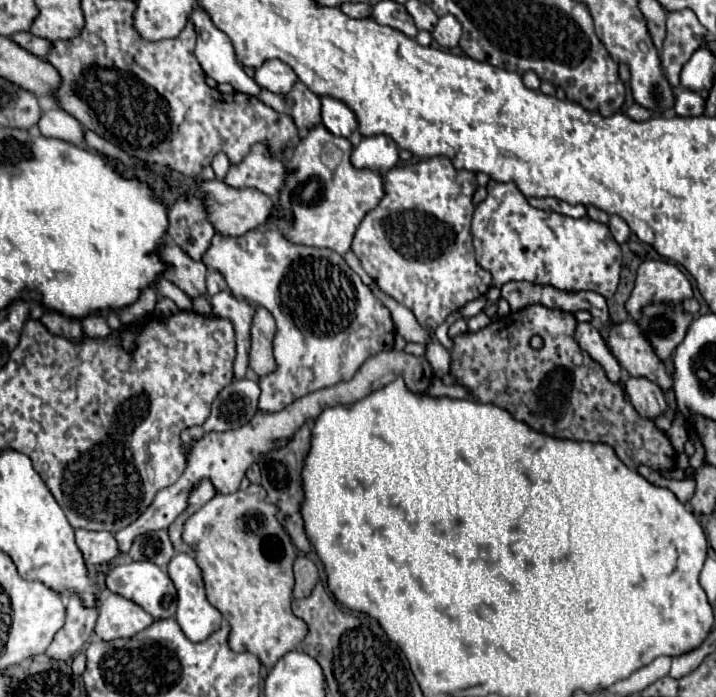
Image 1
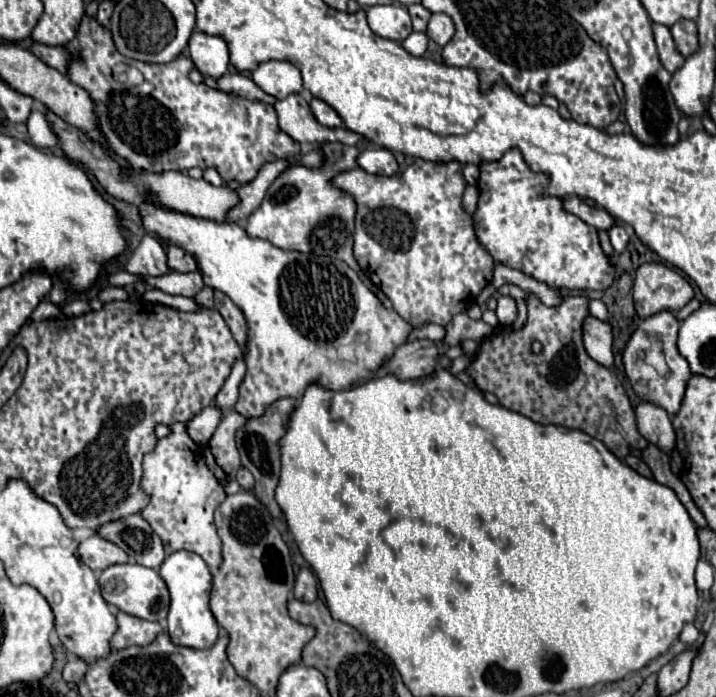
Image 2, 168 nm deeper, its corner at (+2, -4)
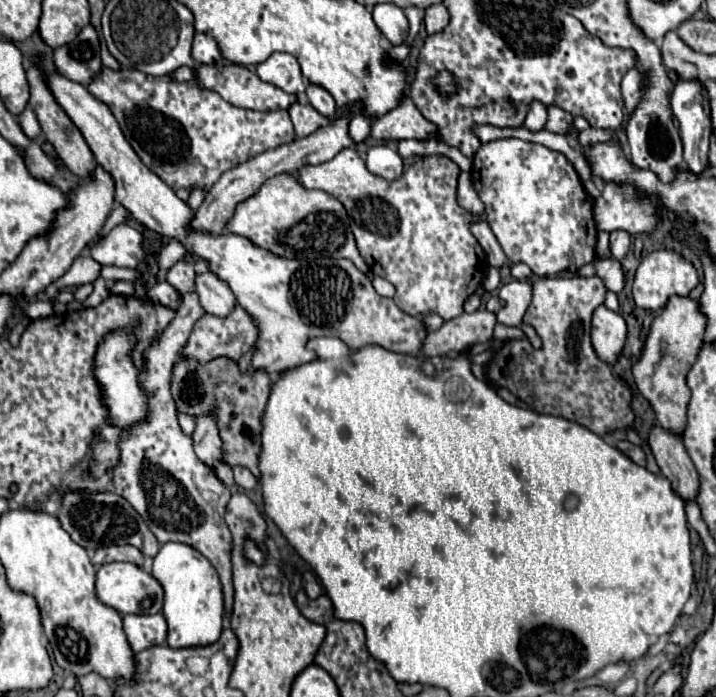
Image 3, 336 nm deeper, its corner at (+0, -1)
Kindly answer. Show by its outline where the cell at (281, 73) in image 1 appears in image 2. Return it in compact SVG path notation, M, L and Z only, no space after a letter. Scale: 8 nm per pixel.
M264 62L252 72L252 80L278 100L302 92L302 76L290 62Z

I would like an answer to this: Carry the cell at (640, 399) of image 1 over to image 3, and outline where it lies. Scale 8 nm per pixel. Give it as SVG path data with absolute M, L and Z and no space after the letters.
M654 427L650 433L650 449L660 473L672 483L674 493L684 501L696 501L698 473L684 449L684 443L662 427Z

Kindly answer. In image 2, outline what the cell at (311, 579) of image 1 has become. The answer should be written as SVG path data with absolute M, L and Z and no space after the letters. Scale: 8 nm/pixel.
M300 568L298 576L296 576L296 584L294 584L294 598L296 600L304 600L304 602L312 602L316 600L316 576L310 568Z

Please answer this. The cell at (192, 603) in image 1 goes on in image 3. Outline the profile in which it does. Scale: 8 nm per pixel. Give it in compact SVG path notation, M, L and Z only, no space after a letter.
M184 543L160 545L160 551L152 563L152 575L164 589L164 617L168 623L168 645L172 649L182 647L206 647L218 641L222 633L224 601L222 585L216 569L194 547Z

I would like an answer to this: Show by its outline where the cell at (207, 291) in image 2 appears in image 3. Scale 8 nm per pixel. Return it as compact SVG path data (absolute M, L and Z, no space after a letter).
M182 295L182 303L176 309L172 323L158 333L154 345L142 353L146 365L142 365L138 373L138 385L148 397L148 415L138 425L122 429L122 437L118 437L120 461L110 469L110 475L112 491L122 495L142 515L160 543L186 543L198 549L214 565L224 589L226 615L232 615L232 535L224 521L224 507L230 499L230 491L214 473L210 473L210 467L200 463L194 455L192 439L178 427L178 413L170 395L170 369L178 357L178 349L186 345L194 323L202 315L204 309L200 307L198 295Z

